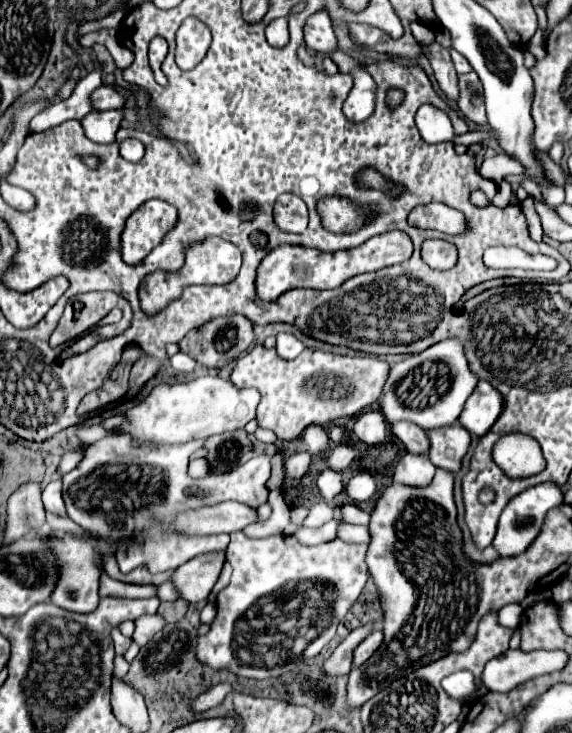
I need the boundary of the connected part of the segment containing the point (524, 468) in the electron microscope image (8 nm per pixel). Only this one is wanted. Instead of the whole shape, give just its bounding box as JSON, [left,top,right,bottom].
[493,433,545,479]

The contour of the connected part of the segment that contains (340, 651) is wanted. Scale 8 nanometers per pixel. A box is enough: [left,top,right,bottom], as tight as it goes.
[321,623,373,677]

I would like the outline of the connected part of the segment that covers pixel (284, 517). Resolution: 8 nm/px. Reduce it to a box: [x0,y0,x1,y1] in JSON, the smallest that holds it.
[243,489,297,539]

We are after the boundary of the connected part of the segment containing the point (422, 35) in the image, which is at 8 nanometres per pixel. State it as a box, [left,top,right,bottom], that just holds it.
[411,21,435,43]

